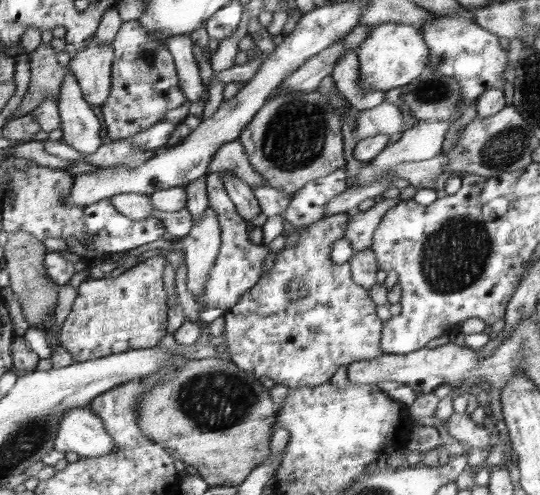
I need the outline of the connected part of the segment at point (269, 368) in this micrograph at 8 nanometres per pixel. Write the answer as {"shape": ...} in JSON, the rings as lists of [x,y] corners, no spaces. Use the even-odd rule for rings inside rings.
{"shape":[[[336,213],[336,215],[330,215],[330,217],[322,217],[322,219],[310,224],[304,231],[299,233],[299,239],[290,247],[282,248],[277,251],[274,265],[268,270],[263,272],[259,281],[256,282],[256,286],[252,287],[246,294],[240,297],[238,303],[231,309],[225,311],[224,317],[224,336],[223,344],[226,346],[230,356],[230,361],[236,366],[240,366],[242,370],[248,373],[253,373],[256,377],[270,377],[275,383],[281,383],[287,385],[289,389],[302,386],[316,386],[325,384],[328,382],[332,375],[336,373],[340,366],[348,366],[358,361],[363,360],[376,360],[377,358],[386,356],[387,354],[383,351],[382,337],[383,337],[383,322],[377,315],[377,306],[373,303],[369,297],[369,291],[363,289],[362,286],[357,285],[357,282],[353,281],[352,266],[349,262],[343,264],[336,264],[330,258],[330,251],[332,250],[332,243],[337,239],[345,237],[346,233],[346,222],[350,220],[350,213]]]}

